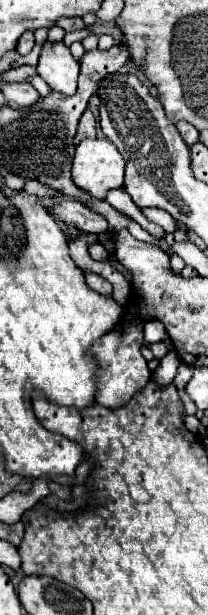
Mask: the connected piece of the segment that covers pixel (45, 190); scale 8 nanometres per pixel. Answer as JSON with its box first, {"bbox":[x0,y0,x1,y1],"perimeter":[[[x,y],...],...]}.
{"bbox":[23,179,65,197],"perimeter":[[[37,179],[27,180],[23,190],[38,197],[57,197],[57,195],[65,195],[59,191],[55,191],[47,185],[43,185],[37,181]]]}

